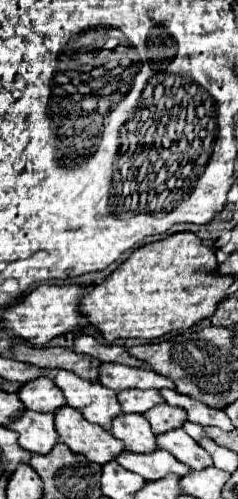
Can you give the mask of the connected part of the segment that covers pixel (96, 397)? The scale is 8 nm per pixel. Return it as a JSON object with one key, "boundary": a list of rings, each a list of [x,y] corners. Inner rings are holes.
{"boundary":[[[57,371],[55,385],[63,391],[67,405],[81,409],[83,417],[89,423],[97,423],[109,431],[113,415],[121,413],[115,391],[109,391],[97,381],[85,381],[69,371]]]}

